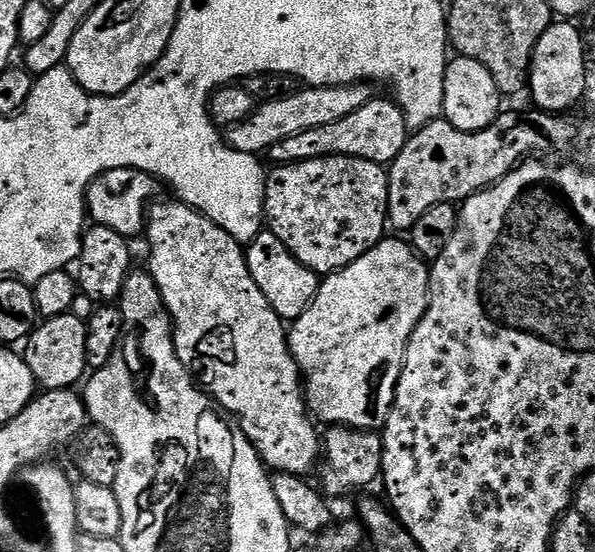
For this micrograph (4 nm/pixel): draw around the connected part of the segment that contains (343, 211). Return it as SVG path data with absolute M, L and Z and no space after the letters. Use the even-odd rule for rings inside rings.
M325 156L299 164L279 164L269 169L266 178L265 227L291 254L313 272L329 274L356 262L372 246L376 246L388 232L388 172L376 162L347 156Z

